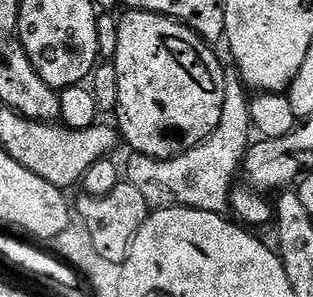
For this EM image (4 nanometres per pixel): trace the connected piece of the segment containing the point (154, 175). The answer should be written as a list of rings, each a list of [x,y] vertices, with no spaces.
[[[233,62],[226,63],[225,101],[222,108],[221,124],[201,144],[181,156],[173,158],[153,158],[132,153],[123,172],[137,192],[143,196],[151,208],[168,206],[193,207],[196,210],[211,211],[226,215],[230,211],[230,197],[233,178],[251,143],[251,107],[247,87],[240,76],[239,68]]]

